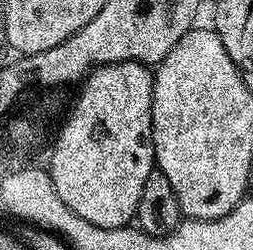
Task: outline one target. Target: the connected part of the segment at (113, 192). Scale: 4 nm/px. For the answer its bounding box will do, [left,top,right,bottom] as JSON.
[47,60,155,227]

